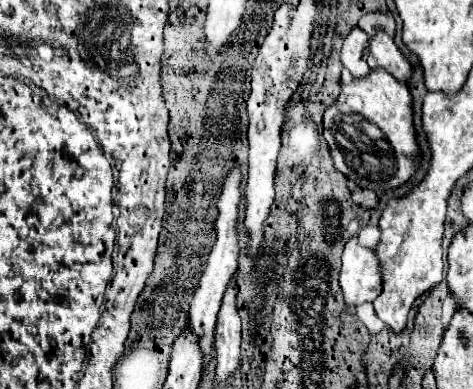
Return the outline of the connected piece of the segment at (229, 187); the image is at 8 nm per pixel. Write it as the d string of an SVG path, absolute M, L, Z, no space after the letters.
M236 165L226 183L224 183L224 189L222 189L222 195L218 197L218 209L220 209L220 215L216 219L216 233L218 233L218 239L210 251L210 257L208 257L208 263L206 263L206 269L202 273L202 279L200 279L200 287L198 291L194 293L194 301L190 305L190 325L192 325L192 333L196 333L196 337L200 337L200 347L204 349L204 369L202 373L206 371L208 363L212 361L214 357L214 327L216 327L216 315L218 315L218 309L220 309L220 303L222 303L222 297L224 297L224 291L228 289L228 283L232 279L232 275L236 273L238 269L238 253L240 253L240 247L238 247L238 235L236 235L236 217L238 217L238 203L240 203L240 167Z

